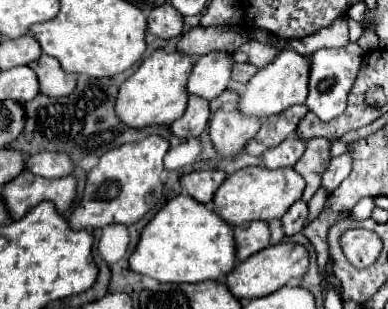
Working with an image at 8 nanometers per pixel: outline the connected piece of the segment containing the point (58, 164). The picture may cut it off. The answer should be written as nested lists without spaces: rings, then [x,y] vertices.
[[[37,153],[31,155],[25,163],[27,171],[31,171],[33,175],[39,177],[47,177],[47,179],[57,179],[57,177],[65,177],[71,175],[75,165],[71,163],[71,159],[67,159],[67,155],[59,155],[59,153]]]

